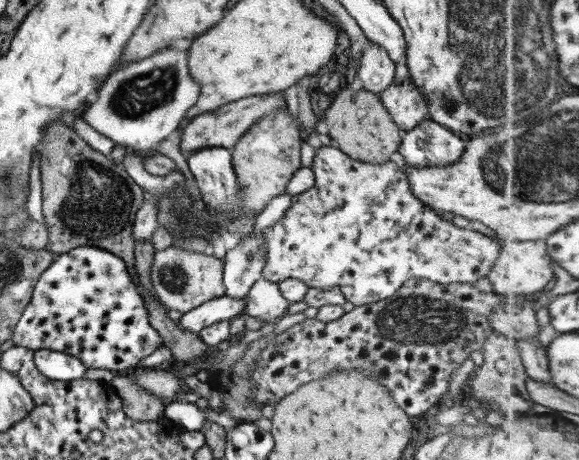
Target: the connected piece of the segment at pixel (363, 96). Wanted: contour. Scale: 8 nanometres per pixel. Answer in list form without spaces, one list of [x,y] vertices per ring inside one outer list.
[[[349,87],[343,88],[335,94],[333,102],[325,111],[322,130],[330,137],[332,144],[334,144],[337,149],[340,149],[354,160],[372,164],[389,161],[389,155],[398,148],[400,136],[403,133],[403,131],[396,126],[396,123],[393,123],[393,120],[389,118],[389,114],[387,114],[387,111],[383,108],[376,94],[372,94],[370,91],[361,88],[353,91],[349,89]]]

